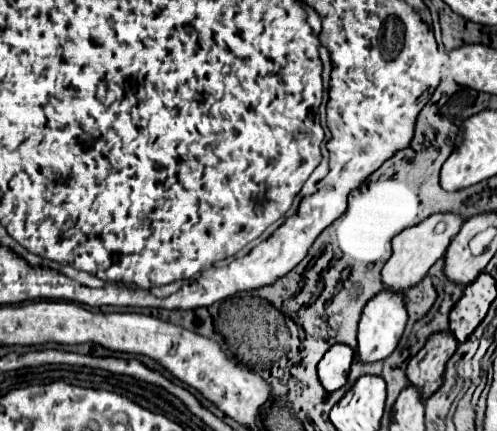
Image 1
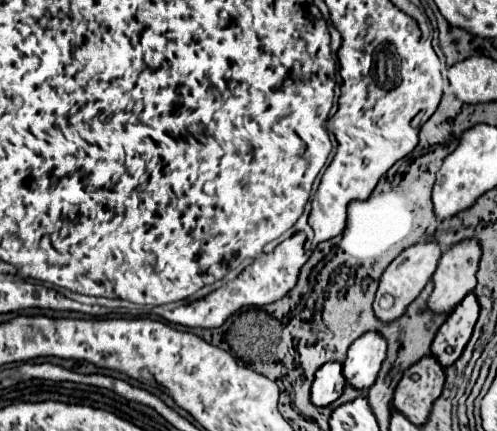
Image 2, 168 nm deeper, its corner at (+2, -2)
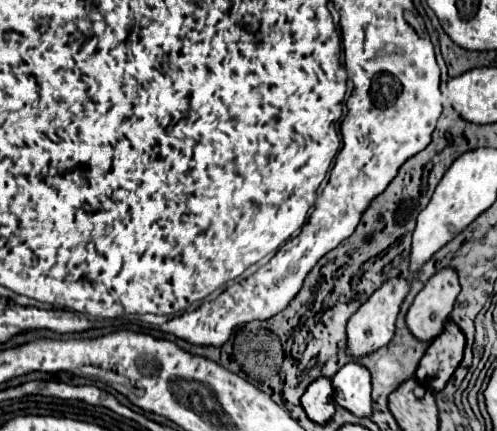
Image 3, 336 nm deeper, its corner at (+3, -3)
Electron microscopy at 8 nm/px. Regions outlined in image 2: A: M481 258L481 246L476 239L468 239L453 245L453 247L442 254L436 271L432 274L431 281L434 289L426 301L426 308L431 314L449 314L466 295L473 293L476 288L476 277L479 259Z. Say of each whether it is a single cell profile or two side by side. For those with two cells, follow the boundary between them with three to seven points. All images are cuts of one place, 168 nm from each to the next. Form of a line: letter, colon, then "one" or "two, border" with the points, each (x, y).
A: one

